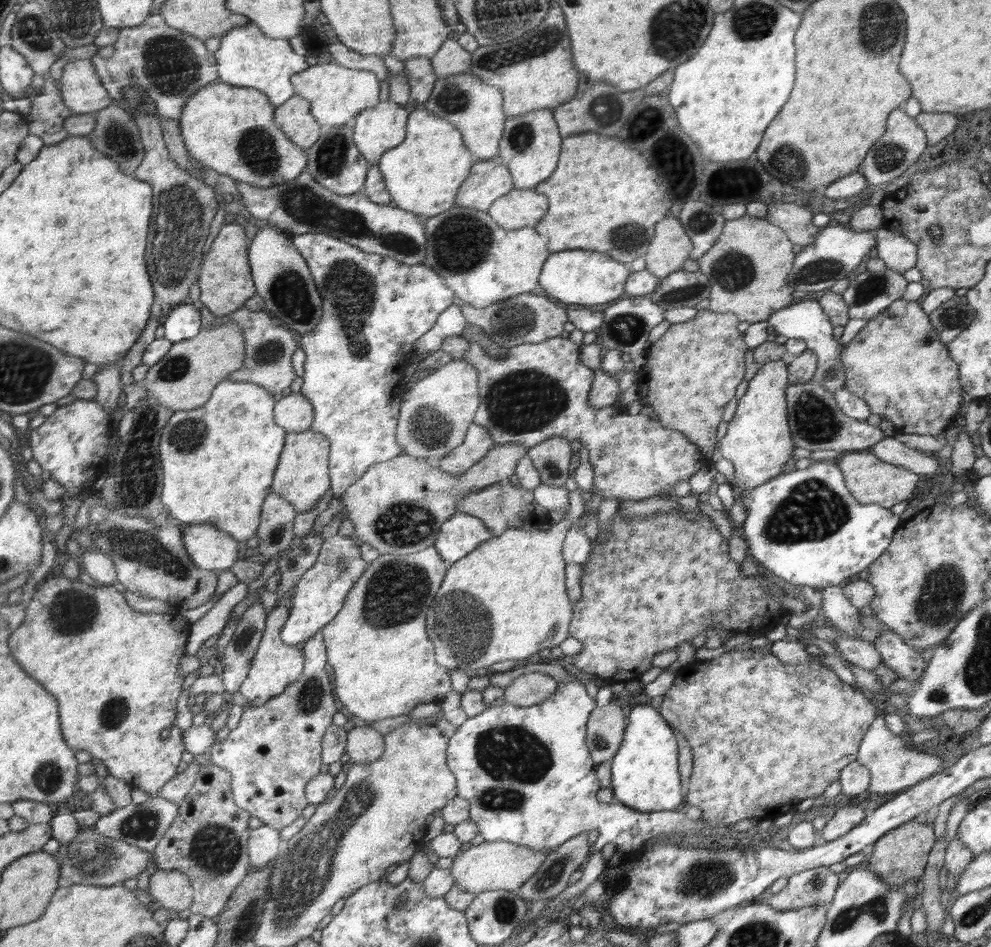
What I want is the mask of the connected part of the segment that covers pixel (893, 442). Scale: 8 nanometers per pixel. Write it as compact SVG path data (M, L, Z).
M897 436L886 437L873 444L868 450L884 462L907 468L924 476L930 476L930 472L934 472L940 464L940 458L934 453L914 450L900 441Z

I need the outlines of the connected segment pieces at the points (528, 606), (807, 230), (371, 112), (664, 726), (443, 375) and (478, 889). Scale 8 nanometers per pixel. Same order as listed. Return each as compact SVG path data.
M582 489L569 492L568 514L550 530L506 530L484 541L464 558L464 562L450 564L452 570L448 570L448 578L444 577L444 590L440 590L440 598L436 598L436 604L442 610L432 610L432 614L428 614L428 636L436 638L435 658L440 658L440 666L473 675L478 668L486 668L502 660L536 658L540 650L552 650L567 640L577 602L572 602L567 594L568 564L562 558L562 544L570 525L584 513L585 501L581 492Z
M776 201L768 205L765 218L769 223L785 230L787 237L796 242L799 248L803 248L812 244L820 231L813 223L814 215L811 208Z
M390 100L363 110L354 118L354 142L370 165L402 144L407 134L408 112Z
M637 704L628 716L626 736L622 746L609 762L611 766L611 787L615 790L615 797L619 803L642 812L656 812L674 810L682 802L682 788L680 788L681 774L678 774L678 737L674 728L656 712L652 705Z
M464 358L450 361L418 381L404 393L400 403L398 443L403 453L416 458L442 458L463 444L467 430L479 410L476 367Z
M484 841L480 845L472 845L466 851L458 852L453 858L451 874L455 883L466 892L474 894L486 893L489 890L520 889L547 860L550 849L534 850L508 841Z

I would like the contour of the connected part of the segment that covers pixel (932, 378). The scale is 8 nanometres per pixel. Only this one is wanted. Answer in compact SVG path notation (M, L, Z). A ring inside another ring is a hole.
M900 298L887 306L887 312L869 319L841 350L845 388L861 398L872 414L890 420L898 433L938 436L954 426L961 412L963 383L959 379L959 363L948 356L946 344L928 344L934 328L918 301Z

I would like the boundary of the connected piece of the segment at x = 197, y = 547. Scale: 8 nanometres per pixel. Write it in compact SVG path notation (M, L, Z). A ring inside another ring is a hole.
M181 524L186 531L188 553L200 568L225 571L238 561L238 541L215 525Z

